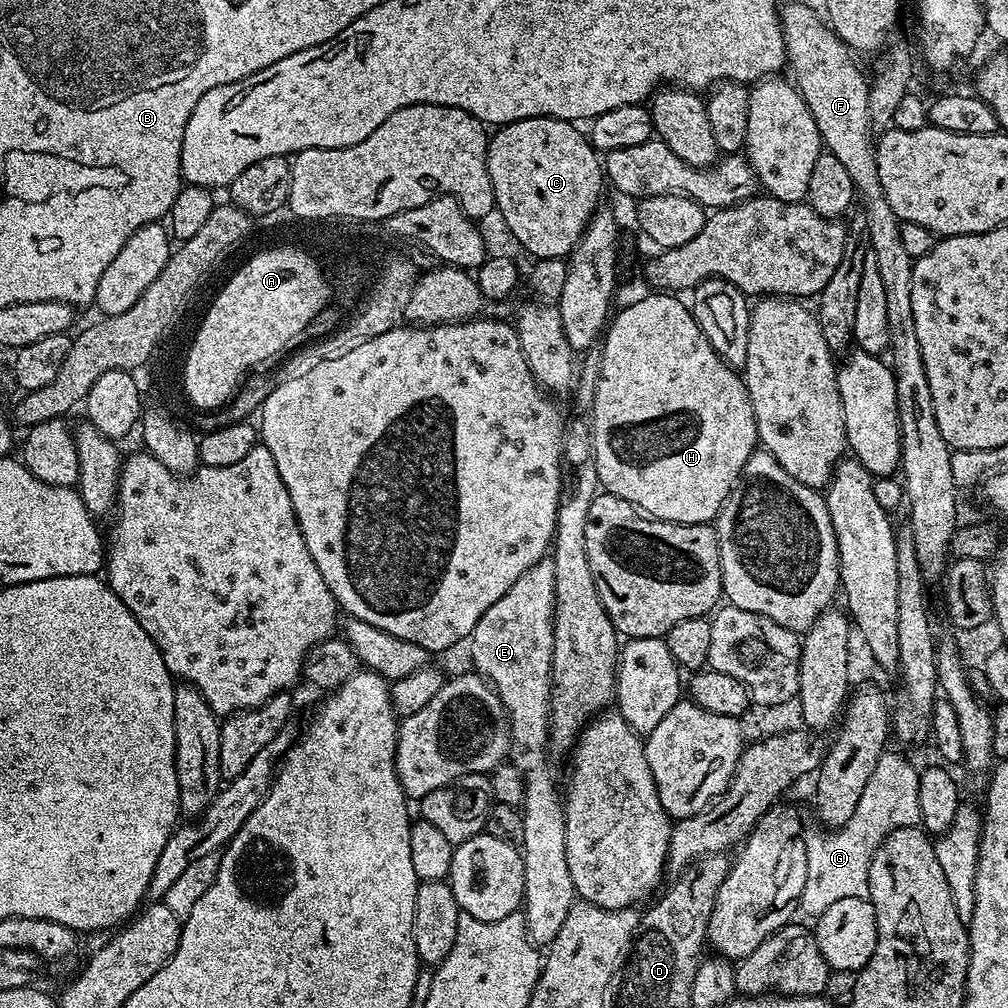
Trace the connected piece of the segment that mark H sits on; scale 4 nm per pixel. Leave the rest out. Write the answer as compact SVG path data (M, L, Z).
M656 292L628 304L620 313L617 311L611 317L606 331L602 336L600 348L600 377L594 394L594 406L590 423L592 425L592 460L594 461L594 475L599 487L607 495L617 496L630 502L641 512L654 520L669 520L675 524L706 524L715 521L720 515L720 507L728 499L729 492L736 486L740 472L746 462L758 448L756 435L756 419L750 402L750 394L746 390L741 373L732 368L710 346L710 342L702 334L698 322L692 317L691 307L684 304L679 295L667 292Z

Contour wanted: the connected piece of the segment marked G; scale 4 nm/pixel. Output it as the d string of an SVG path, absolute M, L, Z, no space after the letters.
M885 750L874 766L874 774L870 774L870 782L866 782L866 790L862 790L862 798L858 798L858 807L850 814L850 822L841 828L820 832L809 831L805 835L806 842L806 886L802 890L799 911L811 918L818 918L826 910L826 906L834 906L841 898L865 898L866 866L874 858L876 845L899 828L911 828L920 824L920 807L918 806L918 782L920 772L904 756L892 750Z

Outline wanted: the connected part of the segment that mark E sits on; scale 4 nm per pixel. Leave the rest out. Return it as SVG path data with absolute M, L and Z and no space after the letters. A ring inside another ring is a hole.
M550 558L539 560L474 626L470 637L472 644L472 664L479 675L483 676L495 688L498 698L508 712L508 725L512 731L510 763L520 771L524 783L524 802L522 815L524 818L524 902L522 915L528 927L528 938L537 946L548 946L558 934L562 922L574 903L574 889L570 870L566 866L566 834L564 833L564 805L562 792L556 789L556 780L552 777L552 768L548 765L550 745L548 742L548 722L552 702L552 614L556 603L556 574L554 562Z

